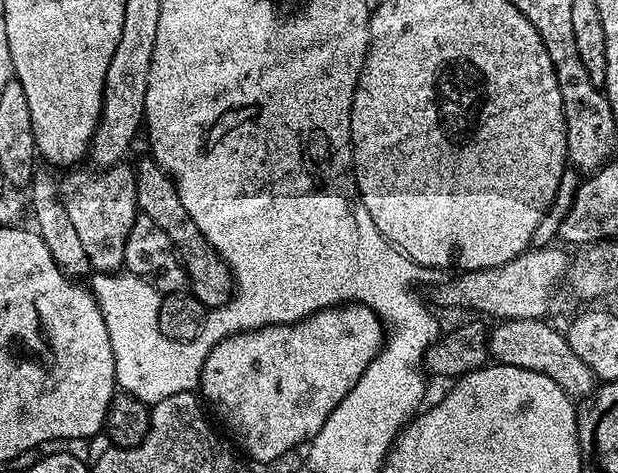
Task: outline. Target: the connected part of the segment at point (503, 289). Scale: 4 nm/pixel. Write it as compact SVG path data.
M556 245L535 247L514 257L506 265L490 269L461 271L449 283L433 293L431 302L440 307L473 307L480 315L493 315L493 320L542 319L547 320L556 299L560 282L565 282L570 271L570 258Z

